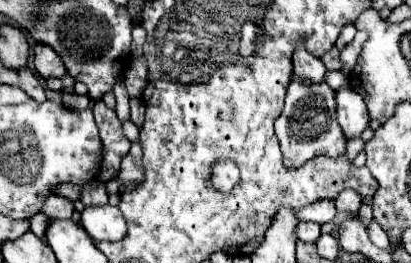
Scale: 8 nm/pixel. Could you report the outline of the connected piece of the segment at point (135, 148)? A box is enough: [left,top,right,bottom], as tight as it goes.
[107,141,141,193]

